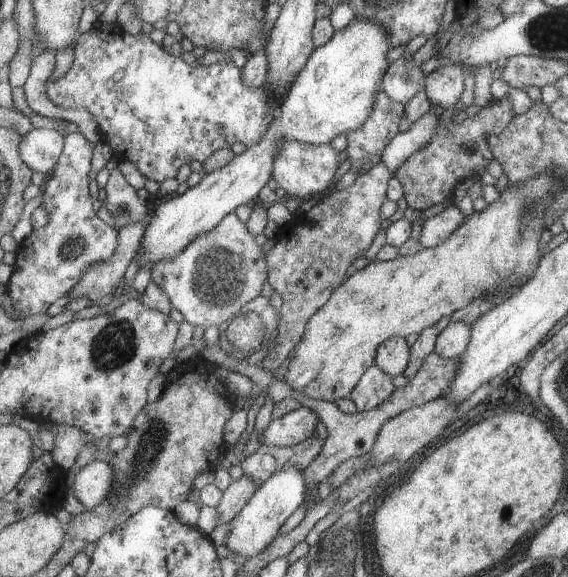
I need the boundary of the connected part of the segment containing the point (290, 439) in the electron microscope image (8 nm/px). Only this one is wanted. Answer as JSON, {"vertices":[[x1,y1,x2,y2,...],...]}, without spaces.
{"vertices":[[307,406,286,413,279,419,272,419,267,429,261,433,261,443,277,447,296,446,307,441,320,421,319,415]]}

